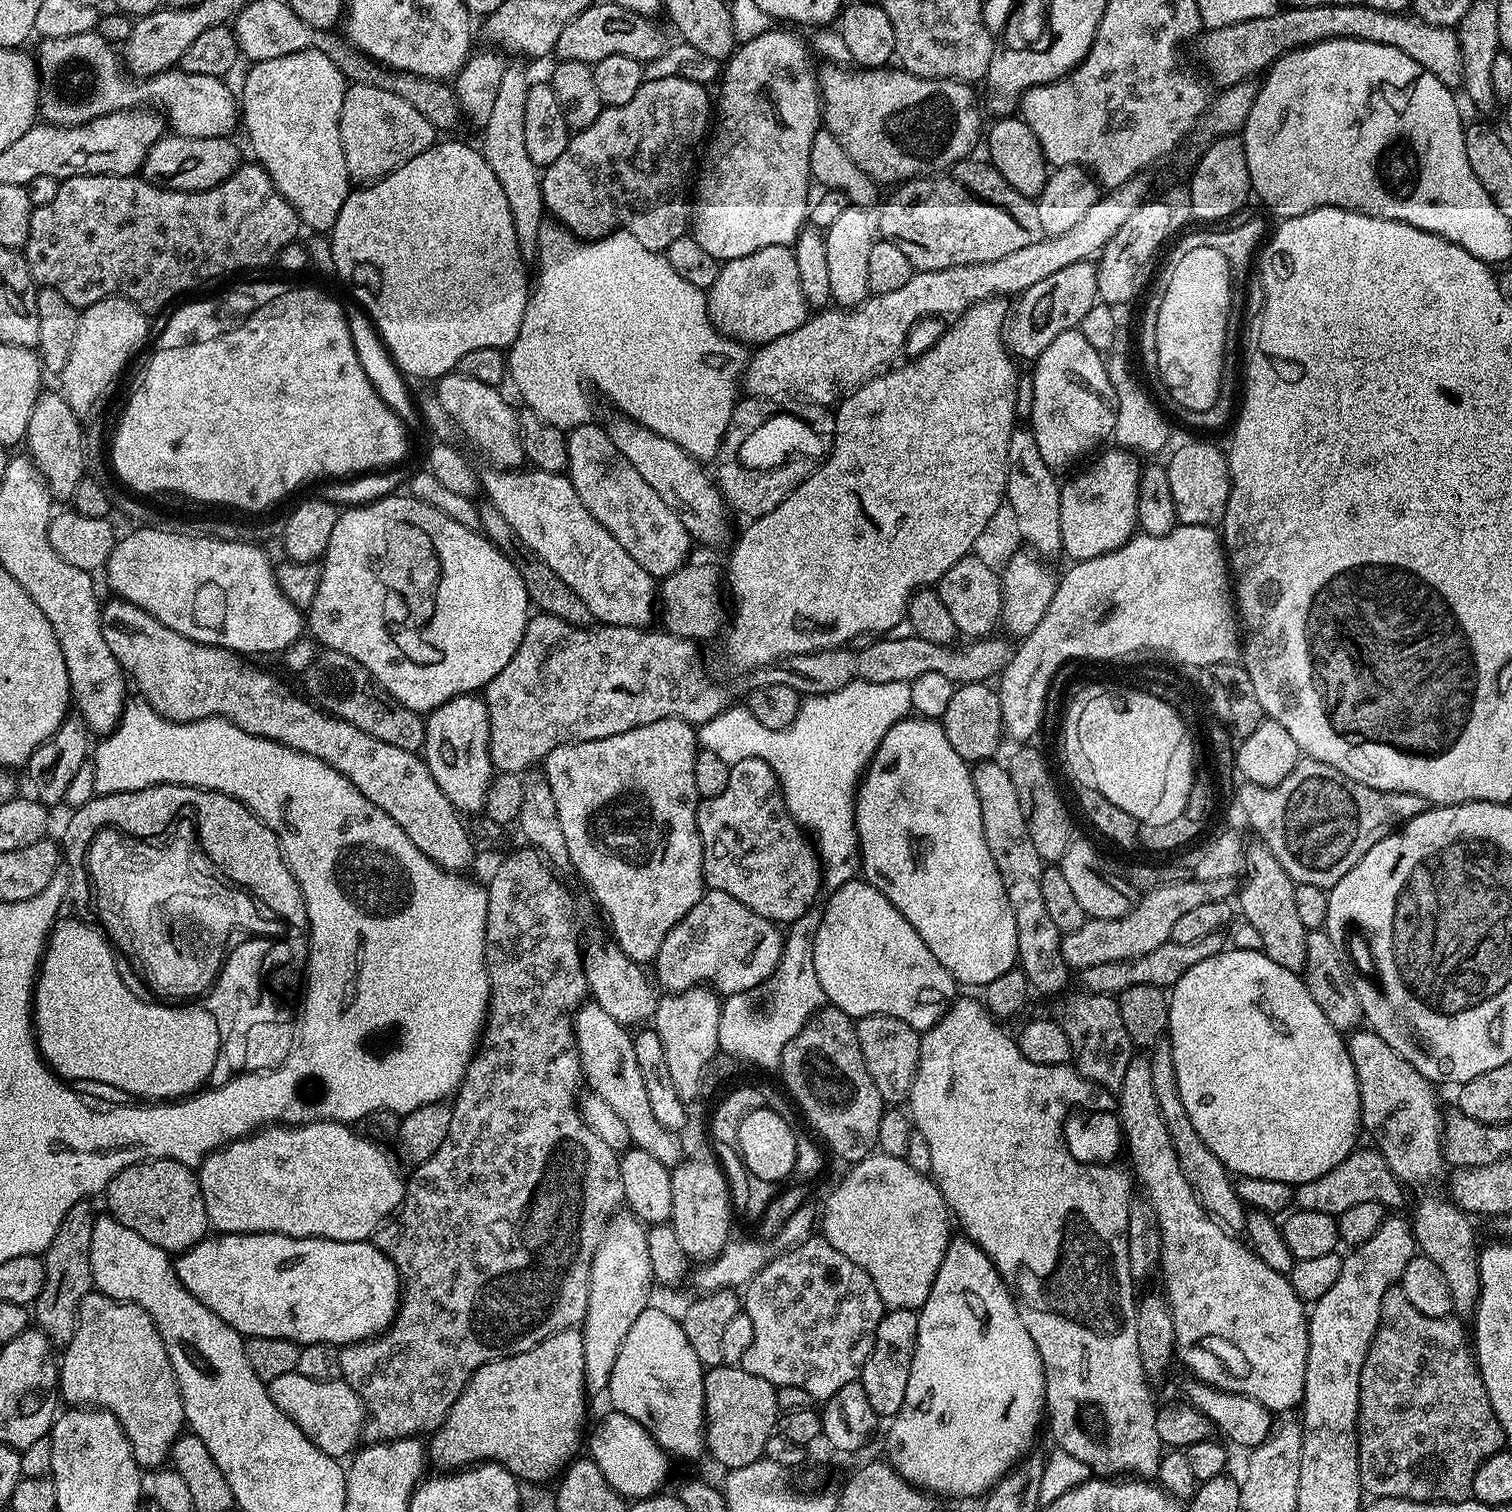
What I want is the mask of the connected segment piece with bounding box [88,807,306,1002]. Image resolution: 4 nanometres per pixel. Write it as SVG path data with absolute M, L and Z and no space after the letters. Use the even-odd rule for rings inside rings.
M184 807L173 809L166 825L149 831L148 848L144 848L143 838L132 844L128 828L119 826L103 828L95 833L91 837L92 845L88 848L88 872L97 888L96 908L104 919L103 927L110 933L111 943L121 953L124 951L128 955L128 960L136 971L135 975L144 981L149 993L157 992L160 995L157 997L167 998L172 1002L177 1001L176 998L192 1002L203 995L210 986L205 977L223 966L221 957L225 947L233 937L240 940L243 929L255 928L259 922L258 927L262 930L278 932L284 929L289 936L304 936L306 932L301 925L290 926L287 916L263 902L256 885L233 878L227 870L219 868L215 858L192 860L192 856L184 852L184 848L196 848L192 840L184 844L184 836L190 834L188 822L202 822L202 818L188 818ZM206 928L218 930L212 930L216 934L210 936L206 944L202 944L200 940Z

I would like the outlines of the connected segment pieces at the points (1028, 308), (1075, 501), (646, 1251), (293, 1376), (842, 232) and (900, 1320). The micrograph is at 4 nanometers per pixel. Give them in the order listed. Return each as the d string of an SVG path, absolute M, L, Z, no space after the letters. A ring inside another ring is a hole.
M1083 260L1050 274L1050 278L1042 278L1042 282L1034 282L1034 286L1019 293L1017 300L1020 301L1011 309L1006 325L1009 353L1021 361L1035 362L1058 334L1071 328L1079 329L1086 314L1098 303L1099 277L1097 265L1092 260Z
M1115 450L1116 452L1108 452L1105 456L1100 456L1092 465L1089 466L1085 472L1077 474L1073 480L1064 480L1060 489L1060 517L1062 518L1062 552L1066 557L1069 556L1069 561L1079 562L1082 560L1089 560L1090 558L1098 558L1107 552L1113 552L1123 546L1127 540L1132 539L1134 533L1137 531L1138 525L1136 523L1136 515L1138 514L1138 482L1140 481L1140 470L1142 467L1141 461L1138 462L1137 453L1131 450Z
M617 1214L608 1221L608 1229L604 1231L602 1242L594 1254L594 1262L590 1266L590 1282L588 1283L588 1301L584 1322L579 1329L582 1334L582 1354L584 1355L584 1387L589 1393L607 1393L610 1382L610 1370L614 1370L614 1362L618 1358L618 1350L624 1348L626 1334L630 1334L630 1326L638 1322L638 1314L650 1306L648 1300L652 1296L654 1281L650 1270L650 1246L646 1246L646 1228L641 1221L631 1214Z
M295 1371L281 1374L279 1378L267 1381L268 1393L274 1406L318 1446L326 1454L337 1458L348 1458L357 1451L364 1431L364 1404L354 1394L354 1390L343 1380L318 1382L314 1378L306 1378L306 1374ZM345 1456L345 1457L344 1457Z
M850 206L842 210L834 226L826 229L824 237L826 238L826 263L828 273L830 273L832 299L841 309L851 310L863 300L868 299L870 295L868 290L870 246L874 246L878 239L873 213L867 208Z
M893 1308L885 1311L878 1322L878 1330L874 1334L874 1346L860 1371L858 1383L866 1390L866 1398L870 1406L874 1406L874 1414L878 1418L891 1418L902 1410L902 1402L906 1402L906 1382L910 1382L910 1366L914 1362L914 1346L918 1338L918 1315L911 1308Z

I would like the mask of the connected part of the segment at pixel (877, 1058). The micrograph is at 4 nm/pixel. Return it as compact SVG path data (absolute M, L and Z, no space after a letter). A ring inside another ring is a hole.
M882 1015L859 1017L856 1033L862 1046L862 1058L866 1058L866 1070L870 1070L870 1078L874 1078L874 1086L878 1086L878 1094L882 1094L885 1105L903 1105L918 1070L921 1033L898 1018Z

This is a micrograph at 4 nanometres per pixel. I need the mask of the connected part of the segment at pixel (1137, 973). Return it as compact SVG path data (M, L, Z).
M1220 932L1206 934L1206 938L1198 938L1196 942L1174 942L1169 939L1168 943L1158 946L1158 950L1150 950L1150 954L1142 954L1136 960L1123 960L1122 962L1104 962L1102 966L1090 966L1079 973L1080 980L1085 984L1087 991L1092 994L1119 994L1131 984L1149 984L1155 988L1171 989L1172 985L1179 984L1180 976L1190 970L1190 966L1198 966L1198 962L1206 962L1206 958L1217 956L1225 951L1226 940Z

